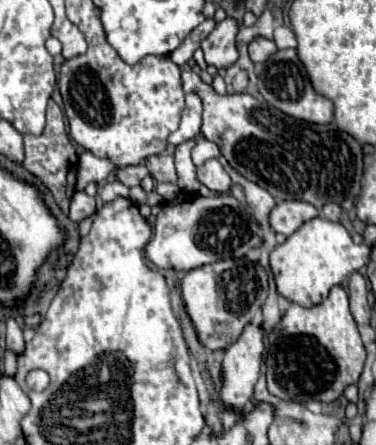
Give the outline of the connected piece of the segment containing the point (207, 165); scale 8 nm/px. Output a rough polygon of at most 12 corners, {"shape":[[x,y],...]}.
{"shape":[[217,159],[199,165],[197,177],[205,187],[225,193],[233,185]]}

